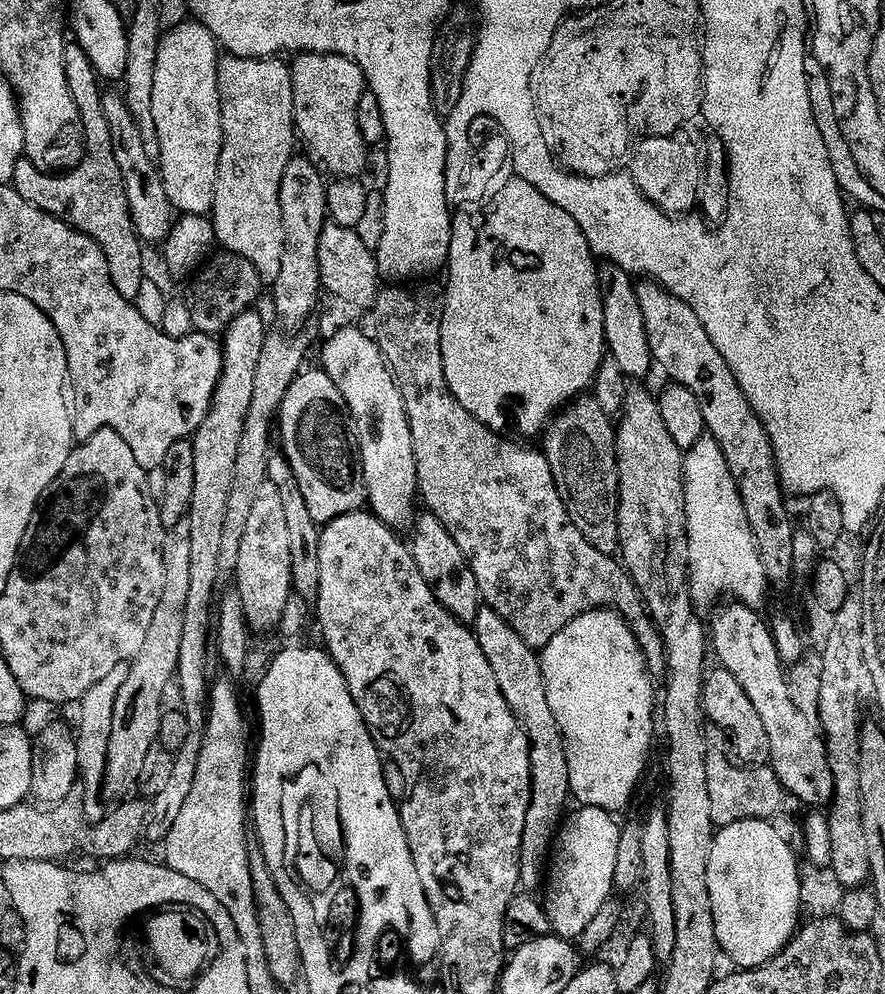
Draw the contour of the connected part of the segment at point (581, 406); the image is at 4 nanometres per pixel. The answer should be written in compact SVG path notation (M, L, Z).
M585 394L561 408L542 436L544 457L550 462L556 489L574 526L582 530L594 550L602 550L607 556L616 556L620 546L620 471L616 457L616 430L613 417L602 410L595 395Z

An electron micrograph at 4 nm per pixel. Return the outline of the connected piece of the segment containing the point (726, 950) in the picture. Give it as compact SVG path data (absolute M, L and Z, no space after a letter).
M743 820L727 824L717 831L710 850L710 902L714 906L714 930L721 953L736 963L740 970L761 968L768 964L798 931L796 919L802 913L800 902L800 874L802 864L796 861L796 852L788 840L767 820Z

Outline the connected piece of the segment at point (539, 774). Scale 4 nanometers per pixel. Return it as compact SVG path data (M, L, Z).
M487 606L481 607L480 613L476 615L474 631L482 646L482 654L486 654L494 670L494 678L498 678L498 686L510 710L516 715L516 721L523 726L528 735L528 743L532 746L532 797L520 851L520 888L536 890L532 888L539 884L541 887L545 879L546 865L566 816L564 807L568 800L570 804L572 787L564 735L558 726L558 718L554 718L554 710L550 710L550 702L546 699L546 682L542 678L537 649L530 647L493 608Z

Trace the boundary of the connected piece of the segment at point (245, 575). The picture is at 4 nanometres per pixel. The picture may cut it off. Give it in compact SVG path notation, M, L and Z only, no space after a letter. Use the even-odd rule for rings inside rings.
M267 483L262 490L258 490L250 522L246 522L246 534L242 534L234 579L234 588L242 596L251 631L258 634L268 632L271 628L279 629L286 614L286 606L294 599L294 589L289 527L277 485Z

